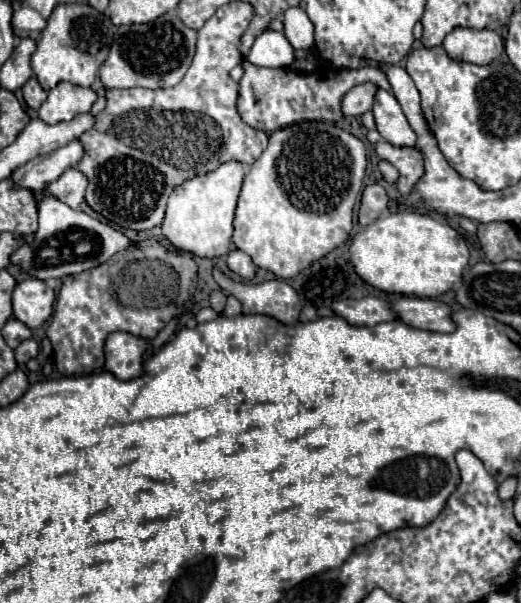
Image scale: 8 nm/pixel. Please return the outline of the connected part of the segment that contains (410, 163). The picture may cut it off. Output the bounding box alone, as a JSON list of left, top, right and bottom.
[376,142,424,196]

